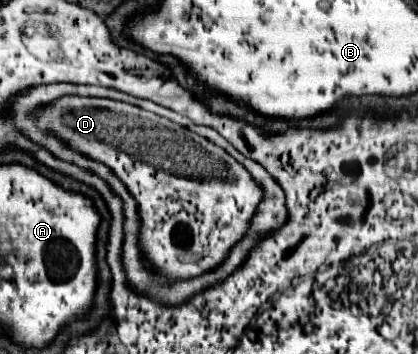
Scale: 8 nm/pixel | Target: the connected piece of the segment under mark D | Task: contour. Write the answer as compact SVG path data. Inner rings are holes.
M66 95L38 107L34 121L40 129L44 129L44 133L56 135L76 153L82 153L88 159L112 169L114 175L126 185L138 203L140 253L158 275L166 277L166 281L186 281L220 267L226 261L230 249L246 235L252 217L264 199L264 189L254 181L252 173L224 149L218 149L218 145L206 141L186 127L136 105L114 99ZM180 201L192 205L194 213L188 213Z

